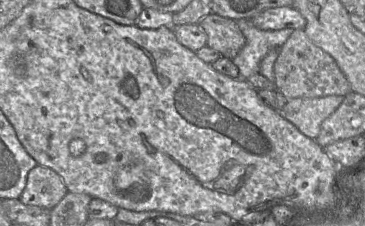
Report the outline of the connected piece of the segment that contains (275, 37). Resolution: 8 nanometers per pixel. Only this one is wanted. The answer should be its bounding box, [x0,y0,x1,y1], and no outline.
[232,19,293,80]

